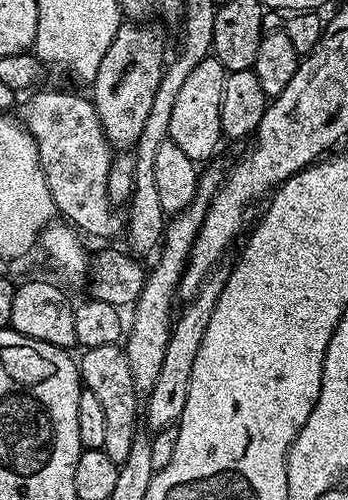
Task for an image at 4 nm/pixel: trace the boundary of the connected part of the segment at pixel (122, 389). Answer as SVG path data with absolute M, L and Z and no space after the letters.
M120 344L91 347L85 349L82 354L82 357L79 357L82 386L89 389L91 395L98 397L105 413L103 449L106 455L120 467L130 454L131 443L139 431L139 398L135 391L135 383L131 379L131 367L127 364L127 355Z

